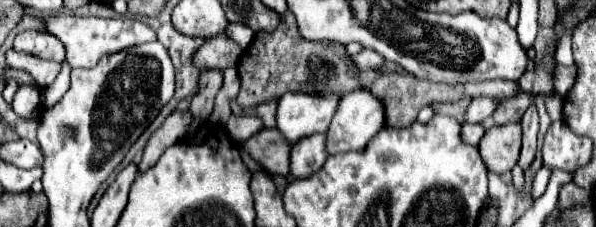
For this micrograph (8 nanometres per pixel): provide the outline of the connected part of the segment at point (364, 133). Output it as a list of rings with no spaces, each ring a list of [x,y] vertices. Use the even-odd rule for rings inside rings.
[[[357,89],[339,99],[339,107],[331,119],[331,125],[327,129],[327,153],[337,155],[345,151],[361,151],[367,141],[379,133],[385,125],[383,105],[371,95],[369,89]]]

